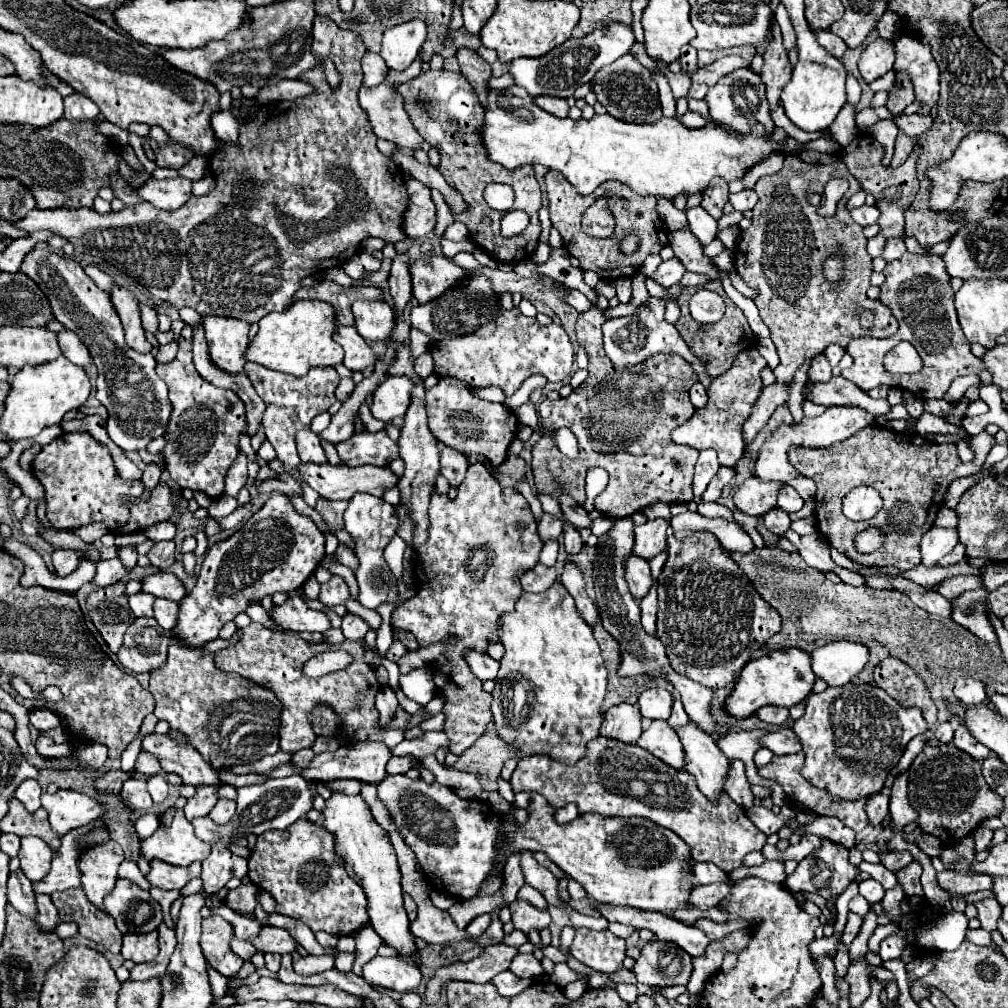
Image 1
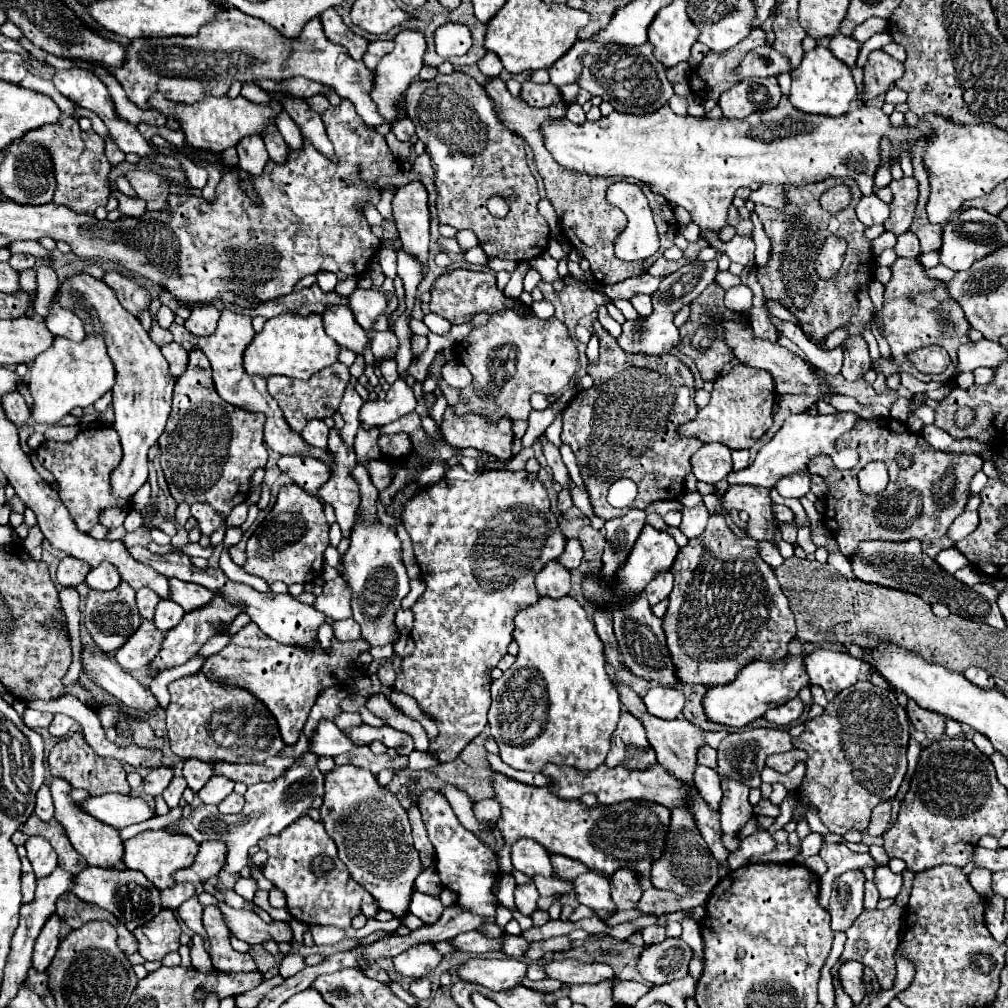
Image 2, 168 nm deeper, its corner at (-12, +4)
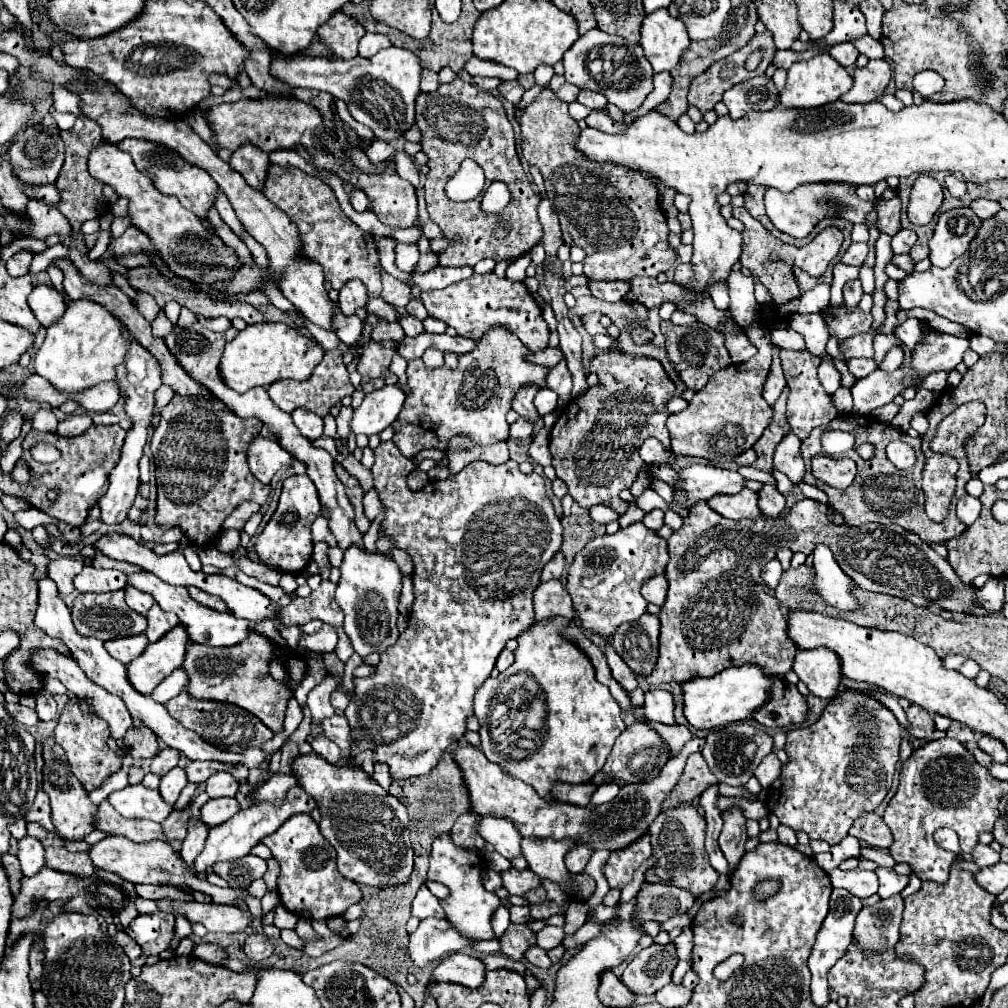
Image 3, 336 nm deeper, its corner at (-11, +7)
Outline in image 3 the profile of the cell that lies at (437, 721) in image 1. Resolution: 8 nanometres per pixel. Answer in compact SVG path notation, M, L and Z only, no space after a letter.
M369 749L360 753L355 759L357 763L366 773L373 775L374 772L374 761L373 761L374 751Z

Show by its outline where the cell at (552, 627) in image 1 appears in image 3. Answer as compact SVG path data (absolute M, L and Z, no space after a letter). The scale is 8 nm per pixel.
M564 616L530 624L528 630L518 636L514 664L496 678L488 678L474 698L474 714L480 722L484 756L490 762L498 762L506 772L514 774L514 778L534 786L540 796L548 796L556 780L572 784L588 782L598 770L602 770L614 740L626 728L618 702L610 690L596 680L596 670L590 658L586 658L578 644L566 640L562 634L570 624L572 620Z

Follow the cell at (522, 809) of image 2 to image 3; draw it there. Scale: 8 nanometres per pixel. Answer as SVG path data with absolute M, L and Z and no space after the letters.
M702 738L690 740L690 744L686 744L686 748L682 750L682 756L668 760L668 764L662 768L662 772L656 778L644 784L624 784L620 786L618 796L610 804L602 804L594 808L566 804L566 802L548 802L546 798L540 798L534 792L534 788L504 772L500 764L490 762L478 748L470 744L460 746L454 752L454 758L458 760L462 772L466 774L466 786L470 788L470 800L472 800L470 808L474 812L482 816L506 818L526 838L552 838L558 842L558 840L570 840L578 834L580 838L576 844L586 844L594 850L606 848L614 852L614 850L624 850L626 846L634 844L648 832L650 824L656 820L656 816L662 810L662 802L672 792L674 784L678 784L688 756L692 752L702 750L702 744L704 744Z

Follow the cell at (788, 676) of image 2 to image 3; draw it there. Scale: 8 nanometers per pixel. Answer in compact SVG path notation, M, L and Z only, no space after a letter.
M744 664L738 668L724 670L710 678L688 680L682 684L684 690L684 716L694 728L716 728L732 722L742 722L750 718L762 704L766 704L770 688L778 676L766 676L756 664Z

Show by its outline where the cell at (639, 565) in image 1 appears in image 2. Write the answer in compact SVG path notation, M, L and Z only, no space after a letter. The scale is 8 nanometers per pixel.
M665 571L661 575L655 575L655 579L645 587L643 593L645 593L649 605L657 605L659 601L669 597L671 589L673 589L673 575L669 571Z

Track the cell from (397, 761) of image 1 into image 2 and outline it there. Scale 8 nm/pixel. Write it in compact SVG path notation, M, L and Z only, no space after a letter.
M355 747L355 749L351 749L345 755L333 757L333 761L335 761L335 765L349 763L349 765L355 765L355 767L363 767L363 769L369 769L373 775L377 775L381 769L399 769L399 767L405 767L407 757L399 755L399 757L391 759L387 753L385 755L375 755L369 747Z

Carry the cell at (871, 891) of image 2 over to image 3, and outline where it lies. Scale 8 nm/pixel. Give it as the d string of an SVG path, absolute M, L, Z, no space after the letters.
M834 868L828 872L828 876L833 888L846 888L858 898L868 898L878 892L878 878L874 872Z

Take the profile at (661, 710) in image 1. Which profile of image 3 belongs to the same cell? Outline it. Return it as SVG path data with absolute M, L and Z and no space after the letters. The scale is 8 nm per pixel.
M652 688L644 698L644 716L650 722L674 724L674 696L668 690Z

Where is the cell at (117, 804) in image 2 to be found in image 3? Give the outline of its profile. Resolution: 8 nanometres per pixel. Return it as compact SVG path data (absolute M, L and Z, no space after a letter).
M144 784L126 786L118 792L108 796L108 802L120 812L124 818L138 818L138 820L152 820L162 822L172 806L168 806L158 790L150 790Z

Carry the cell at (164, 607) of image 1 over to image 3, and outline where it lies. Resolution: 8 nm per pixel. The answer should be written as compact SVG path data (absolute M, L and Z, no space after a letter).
M154 604L148 614L148 628L146 628L146 636L150 642L160 640L160 636L164 636L170 628L174 628L180 620L178 616L174 616L174 612L164 612L162 608L158 608L158 604Z

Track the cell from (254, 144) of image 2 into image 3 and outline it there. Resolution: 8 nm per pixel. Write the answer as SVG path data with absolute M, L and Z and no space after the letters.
M244 142L234 154L232 154L232 160L230 160L232 168L238 170L246 182L256 188L256 190L262 190L262 184L264 184L264 178L266 178L266 168L268 168L268 156L258 148L254 146L252 142Z

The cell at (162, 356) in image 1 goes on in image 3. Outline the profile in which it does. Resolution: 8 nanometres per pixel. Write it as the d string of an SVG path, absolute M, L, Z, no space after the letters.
M162 384L160 388L158 388L158 392L156 392L156 396L158 396L158 412L172 400L172 396L174 396L174 390L170 388L170 386L166 386L166 384Z

